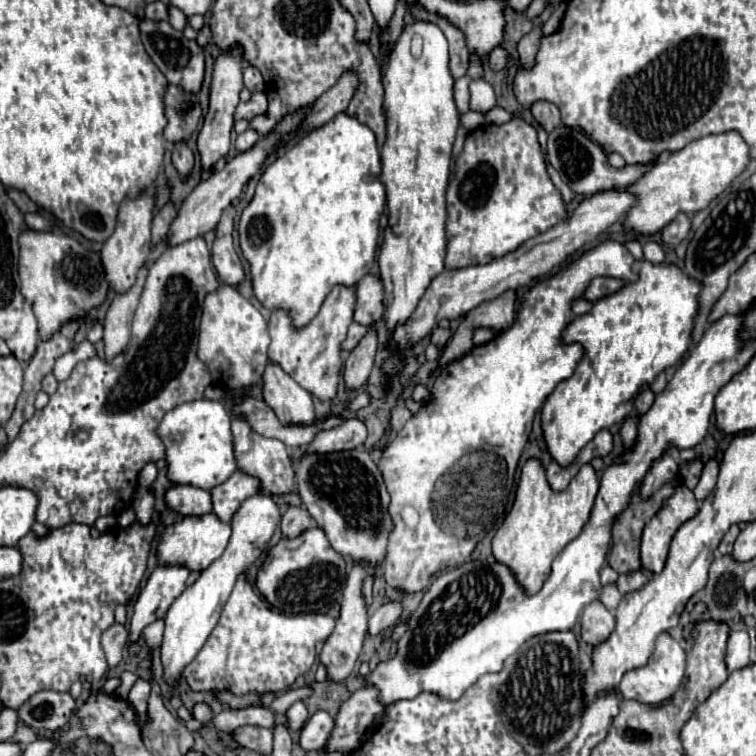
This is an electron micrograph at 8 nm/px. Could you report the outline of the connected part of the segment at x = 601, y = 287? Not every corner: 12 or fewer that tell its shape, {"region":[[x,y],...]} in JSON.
{"region":[[595,277],[581,297],[593,301],[623,287],[621,279]]}

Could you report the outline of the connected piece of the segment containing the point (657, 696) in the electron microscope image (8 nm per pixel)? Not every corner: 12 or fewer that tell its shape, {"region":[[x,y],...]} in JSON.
{"region":[[661,633],[645,667],[623,675],[623,699],[667,701],[685,675],[685,651]]}

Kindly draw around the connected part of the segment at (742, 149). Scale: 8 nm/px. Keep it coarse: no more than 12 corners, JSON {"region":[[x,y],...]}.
{"region":[[735,131],[669,153],[627,187],[645,237],[719,197],[749,163]]}

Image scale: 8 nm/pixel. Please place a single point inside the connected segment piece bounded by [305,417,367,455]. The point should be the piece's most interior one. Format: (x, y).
(350, 435)

